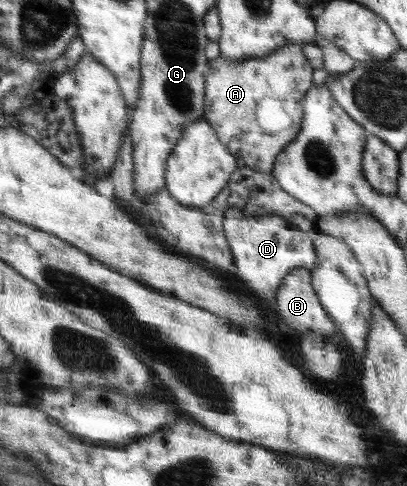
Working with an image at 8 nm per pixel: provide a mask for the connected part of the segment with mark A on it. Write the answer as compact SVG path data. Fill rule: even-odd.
M304 43L288 44L261 58L232 61L218 56L209 60L209 72L205 75L205 120L209 121L221 143L246 162L246 167L271 174L278 155L281 155L301 132L304 100L312 83L312 71L314 69L304 55ZM262 101L278 101L284 113L290 117L290 125L282 131L262 131Z

